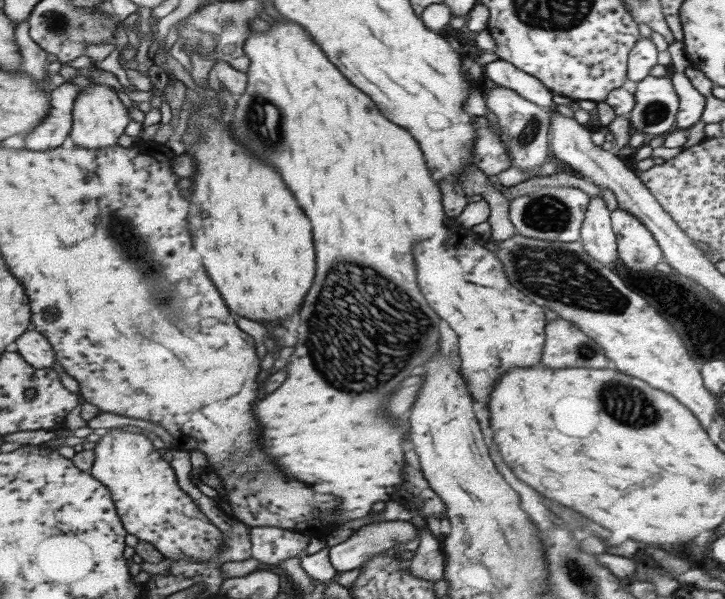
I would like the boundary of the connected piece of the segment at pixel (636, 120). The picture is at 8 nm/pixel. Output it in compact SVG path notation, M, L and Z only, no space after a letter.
M645 76L632 95L634 105L627 114L630 126L654 136L675 128L678 96L668 76Z

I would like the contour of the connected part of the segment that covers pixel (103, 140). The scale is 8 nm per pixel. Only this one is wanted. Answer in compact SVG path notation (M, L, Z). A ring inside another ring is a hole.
M107 85L82 88L82 93L76 102L73 114L73 140L77 140L77 144L81 144L83 148L115 147L119 142L119 136L125 134L125 128L131 122L129 109L121 102L121 98L117 96L115 89L111 89Z

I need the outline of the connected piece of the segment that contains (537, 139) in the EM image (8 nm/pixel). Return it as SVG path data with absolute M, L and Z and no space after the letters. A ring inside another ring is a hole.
M496 85L489 92L485 92L488 108L498 118L500 135L504 145L512 157L512 166L525 172L536 172L546 163L549 156L549 124L552 124L551 114L543 110L541 105L535 104L521 96L512 88Z

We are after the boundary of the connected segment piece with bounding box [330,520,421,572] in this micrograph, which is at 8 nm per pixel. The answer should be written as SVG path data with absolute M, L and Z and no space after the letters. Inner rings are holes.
M393 520L365 526L347 542L330 548L330 561L341 572L362 568L372 558L386 550L398 549L398 544L409 544L421 534L417 526L407 520Z

